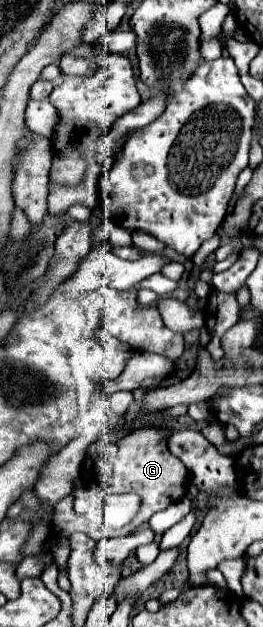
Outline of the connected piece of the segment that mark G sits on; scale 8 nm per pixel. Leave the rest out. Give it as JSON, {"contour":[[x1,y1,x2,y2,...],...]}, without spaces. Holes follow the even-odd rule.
{"contour":[[139,427,133,429,129,435,119,439,117,443,107,443,105,447,99,449,95,467,99,473,99,483,105,487,107,493,139,493,143,497,143,507,139,515,123,529,109,531,111,537,119,535,129,535,143,523,151,519,153,513,163,511,165,507,181,501,187,495,187,483,191,481,191,475,187,475,187,467,183,463,177,463,177,459,171,455,167,449,167,439,173,433,169,427],[181,487,181,489,179,489],[181,493,181,495,179,495],[181,497,181,499,177,499]]}

